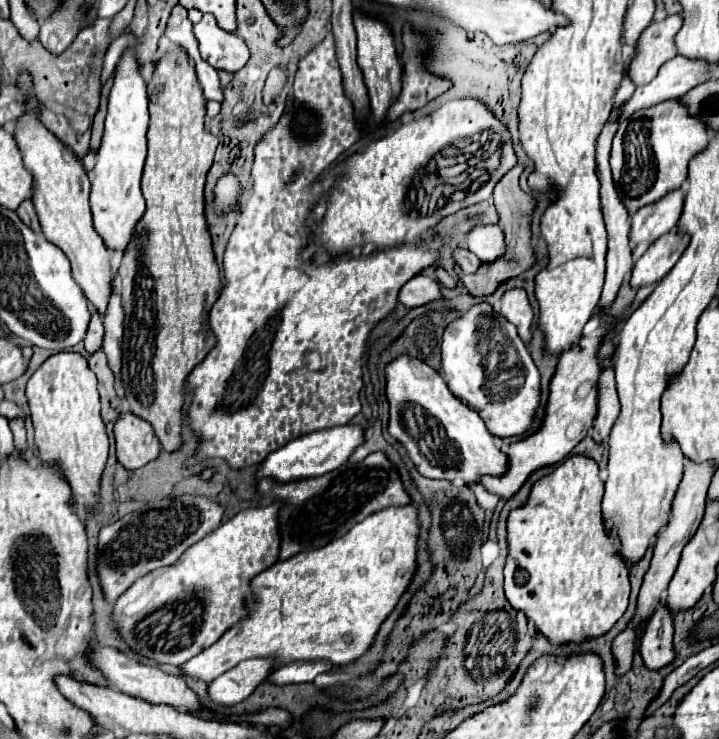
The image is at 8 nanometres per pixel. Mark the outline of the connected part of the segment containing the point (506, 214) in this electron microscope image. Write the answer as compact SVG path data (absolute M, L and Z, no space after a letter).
M514 166L494 188L494 206L498 210L498 218L500 218L500 224L502 224L502 230L504 230L504 242L506 242L504 254L500 254L492 262L482 262L482 266L474 274L462 274L464 286L474 296L492 294L502 280L522 274L534 262L532 248L530 248L530 212L532 212L534 200L532 200L532 196L528 196L520 190L520 186L518 186L520 172L522 172L522 166Z

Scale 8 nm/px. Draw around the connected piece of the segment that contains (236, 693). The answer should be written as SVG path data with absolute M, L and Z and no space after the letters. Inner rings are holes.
M246 660L208 684L208 698L218 706L232 706L248 698L276 664L270 660Z

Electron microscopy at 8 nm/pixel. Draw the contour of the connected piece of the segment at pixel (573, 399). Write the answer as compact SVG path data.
M624 311L622 315L608 315L600 321L590 320L582 332L582 344L578 344L578 348L572 348L570 352L564 352L558 358L556 372L550 380L546 412L544 412L544 420L542 420L540 428L536 432L532 432L530 436L510 444L510 450L506 452L506 456L508 456L506 472L502 476L482 476L480 486L484 486L484 490L488 490L504 500L510 498L512 494L518 492L518 488L524 484L524 480L530 476L530 472L534 472L540 466L548 466L548 464L564 460L568 456L568 452L586 436L586 432L594 420L594 400L596 400L594 380L598 378L596 354L604 339L604 334L608 330L618 332L619 324L626 321L626 316L630 316L630 312Z

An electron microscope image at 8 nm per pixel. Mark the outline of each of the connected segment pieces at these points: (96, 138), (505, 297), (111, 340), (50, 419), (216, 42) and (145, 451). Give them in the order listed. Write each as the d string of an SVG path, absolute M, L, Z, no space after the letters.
M110 80L106 82L106 86L102 88L102 100L100 100L100 110L98 114L94 116L94 124L92 124L92 140L90 140L90 146L96 150L98 144L100 144L100 138L102 138L102 120L104 120L104 112L106 112L106 96L108 96L108 90L110 90Z
M512 288L512 290L502 294L500 304L502 304L500 306L500 314L506 316L506 320L510 320L518 328L520 338L524 342L528 342L530 340L530 326L532 326L534 312L530 308L526 292L522 288Z
M114 288L106 306L106 314L104 314L104 342L102 342L102 350L106 352L110 366L114 370L114 374L120 374L120 344L122 344L122 330L124 330L124 310L120 304L120 294Z
M58 352L44 360L44 364L32 374L26 384L26 396L30 406L32 424L36 430L36 448L44 464L58 464L62 474L72 486L72 502L80 514L84 506L92 508L98 502L98 484L108 458L108 436L106 426L100 418L100 396L96 388L96 376L88 366L88 360L78 352Z
M204 14L204 18L194 24L194 36L200 42L202 58L216 70L236 72L248 60L248 48L244 40L234 32L222 30L216 18L210 14Z
M124 412L116 418L114 436L118 462L128 470L142 468L142 464L148 464L160 452L154 428L132 412Z

